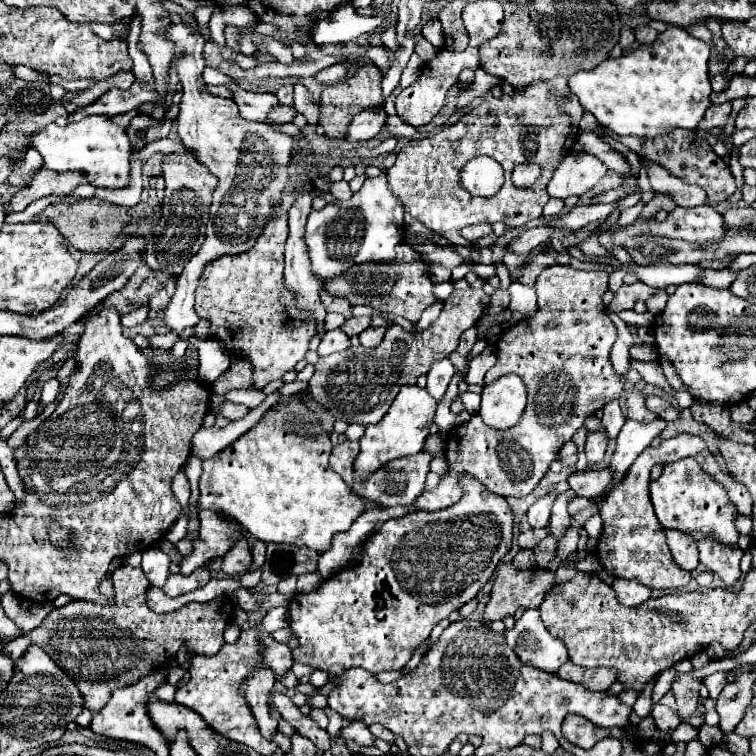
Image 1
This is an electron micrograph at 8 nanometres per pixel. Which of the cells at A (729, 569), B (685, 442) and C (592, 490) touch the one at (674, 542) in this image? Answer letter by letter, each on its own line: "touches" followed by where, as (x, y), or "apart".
A: touches (698, 551)
B: touches (671, 552)
C: apart

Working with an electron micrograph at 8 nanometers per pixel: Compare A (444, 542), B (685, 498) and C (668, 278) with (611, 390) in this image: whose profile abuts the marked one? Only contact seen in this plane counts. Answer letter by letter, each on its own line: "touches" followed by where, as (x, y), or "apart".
A: touches (480, 482)
B: apart
C: apart

